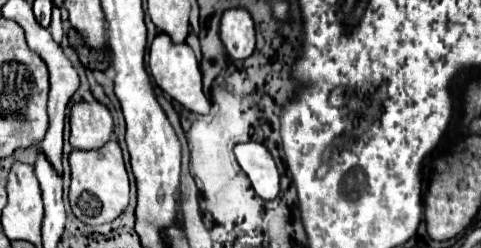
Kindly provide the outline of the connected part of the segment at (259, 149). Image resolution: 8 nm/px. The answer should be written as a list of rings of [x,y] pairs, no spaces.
[[[244,142],[234,148],[240,168],[252,182],[256,194],[264,200],[274,200],[280,192],[280,174],[268,148],[260,142]]]

